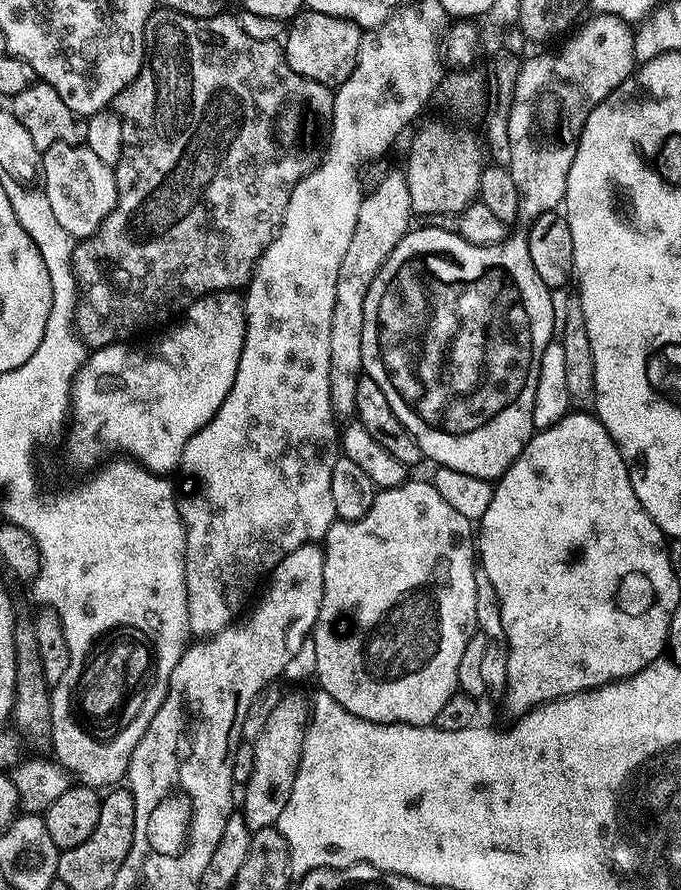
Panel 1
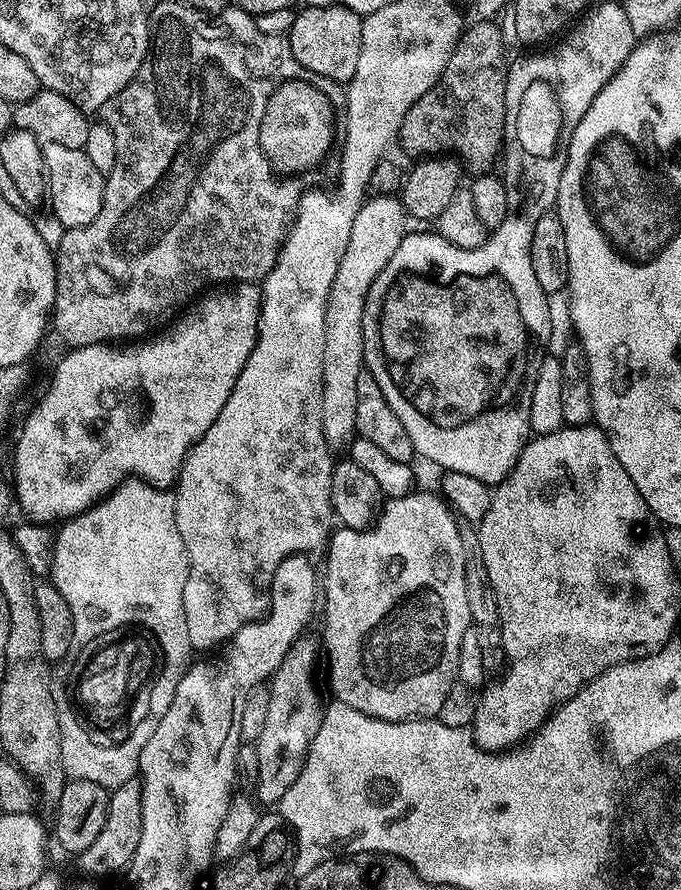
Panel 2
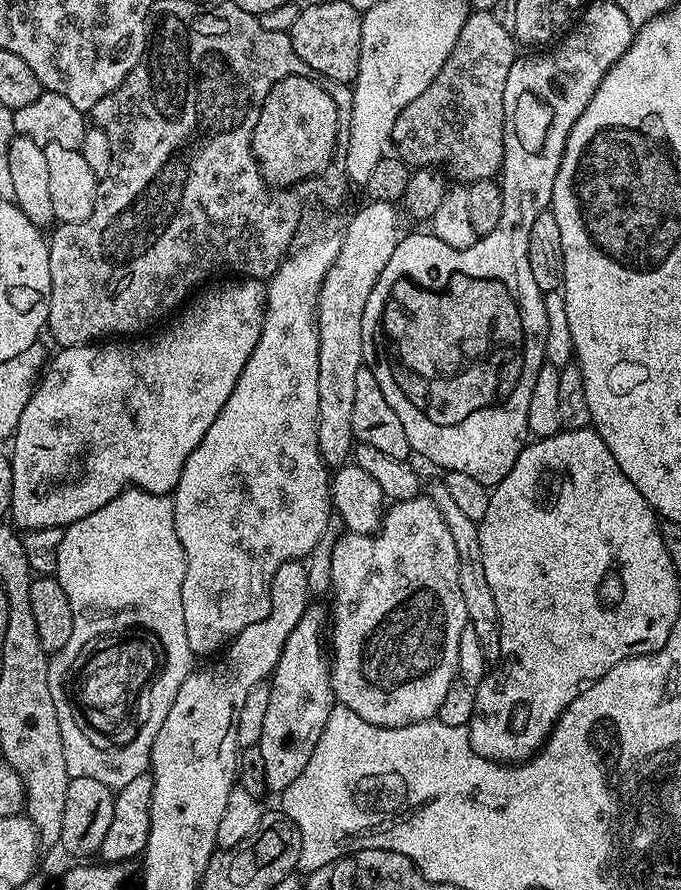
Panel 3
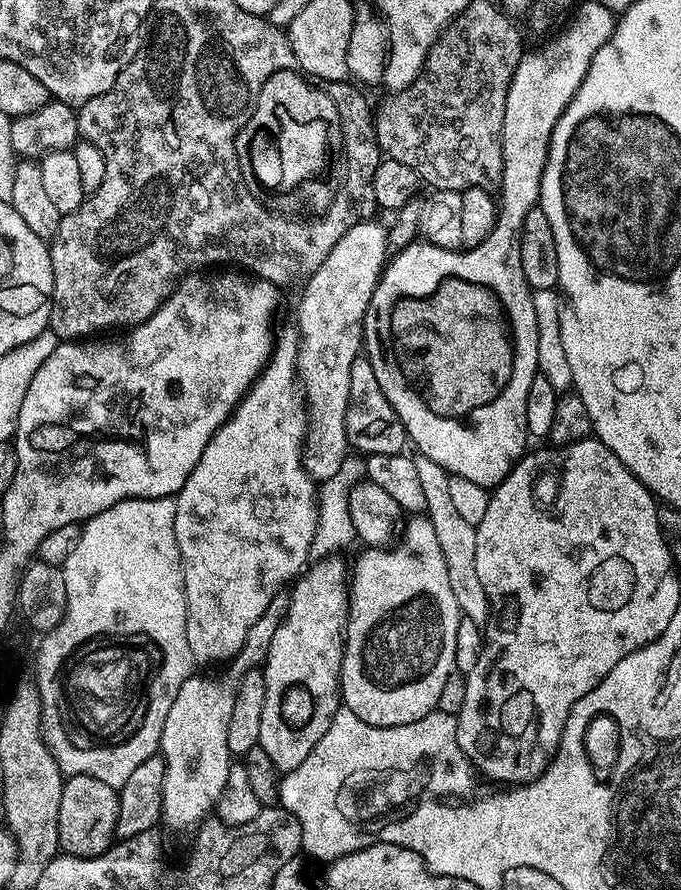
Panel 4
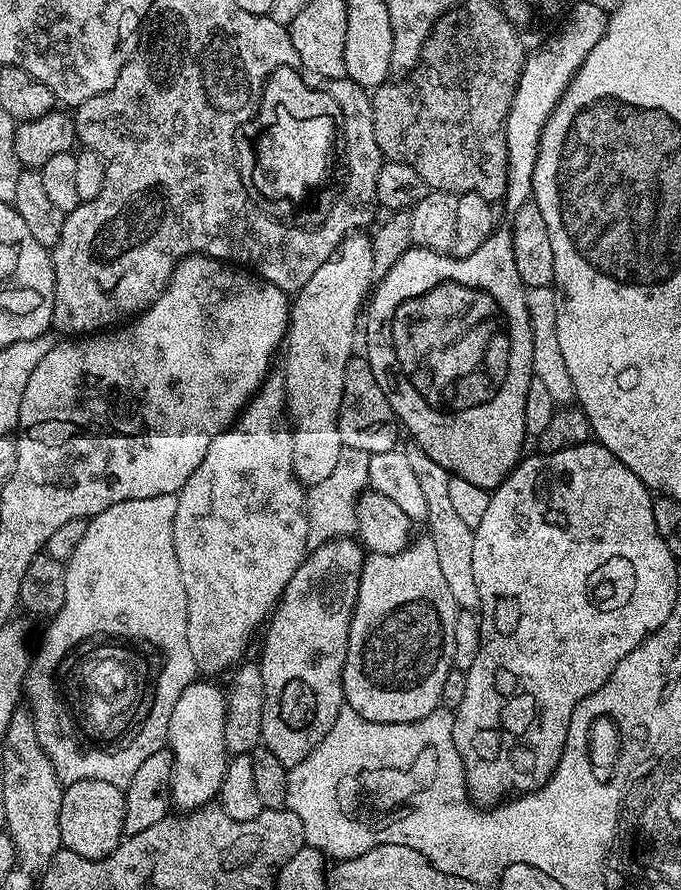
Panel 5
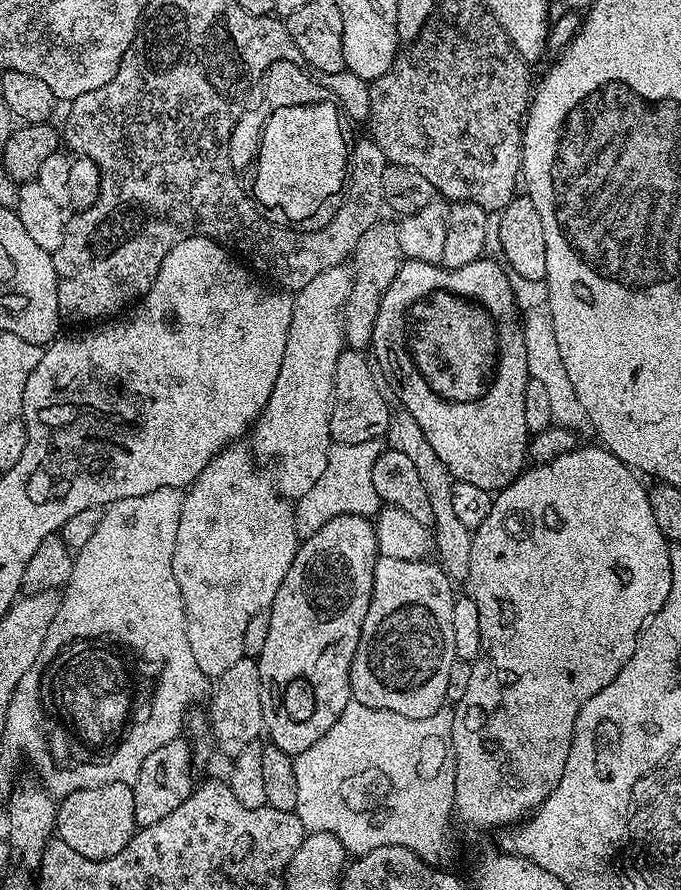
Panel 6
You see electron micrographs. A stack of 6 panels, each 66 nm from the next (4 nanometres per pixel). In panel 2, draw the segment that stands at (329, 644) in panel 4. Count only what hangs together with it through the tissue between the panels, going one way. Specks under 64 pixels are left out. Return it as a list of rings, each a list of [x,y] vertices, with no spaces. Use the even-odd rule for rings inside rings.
[[[300,650],[288,653],[287,658],[278,666],[270,681],[270,710],[266,710],[266,726],[254,743],[258,754],[258,782],[254,796],[261,805],[279,805],[280,800],[294,786],[302,770],[310,742],[318,734],[318,726],[324,717],[325,705],[320,704],[316,684],[312,681],[312,660],[303,656]]]

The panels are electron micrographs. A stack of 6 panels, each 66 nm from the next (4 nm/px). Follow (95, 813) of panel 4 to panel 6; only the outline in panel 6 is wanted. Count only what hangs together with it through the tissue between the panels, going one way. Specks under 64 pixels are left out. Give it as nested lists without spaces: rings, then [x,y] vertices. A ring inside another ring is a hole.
[[[122,782],[103,784],[93,789],[77,790],[63,797],[56,809],[55,835],[70,850],[78,850],[82,858],[105,860],[114,858],[132,841],[138,829],[134,818],[134,794],[132,785]]]

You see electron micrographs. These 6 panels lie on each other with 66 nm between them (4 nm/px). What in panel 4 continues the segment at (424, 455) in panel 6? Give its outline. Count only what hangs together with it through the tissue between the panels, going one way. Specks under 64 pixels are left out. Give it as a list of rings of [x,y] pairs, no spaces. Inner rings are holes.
[[[417,455],[414,459],[414,470],[418,470],[418,478],[426,498],[424,512],[434,526],[434,532],[438,534],[438,544],[442,546],[442,556],[446,558],[446,574],[450,578],[450,590],[458,601],[460,615],[475,624],[487,625],[493,619],[493,614],[486,598],[486,590],[482,590],[482,582],[478,578],[478,562],[474,562],[476,525],[465,522],[459,512],[456,512],[450,494],[450,474],[445,468],[438,466],[438,462],[430,462],[430,458]]]

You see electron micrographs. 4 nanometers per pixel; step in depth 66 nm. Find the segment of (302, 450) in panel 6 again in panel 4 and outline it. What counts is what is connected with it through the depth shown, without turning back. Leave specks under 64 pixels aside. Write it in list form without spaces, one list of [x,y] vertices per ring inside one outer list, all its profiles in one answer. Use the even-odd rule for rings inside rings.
[[[375,219],[364,220],[354,230],[346,230],[342,238],[326,254],[322,266],[307,277],[304,294],[300,298],[300,306],[296,316],[298,320],[297,367],[306,391],[306,403],[310,409],[310,431],[306,437],[306,467],[312,479],[323,482],[334,478],[342,466],[342,462],[350,455],[348,431],[346,430],[346,406],[350,398],[350,366],[354,366],[354,358],[361,355],[364,343],[364,315],[368,309],[370,298],[384,273],[386,261],[389,259],[388,229],[383,228]]]

